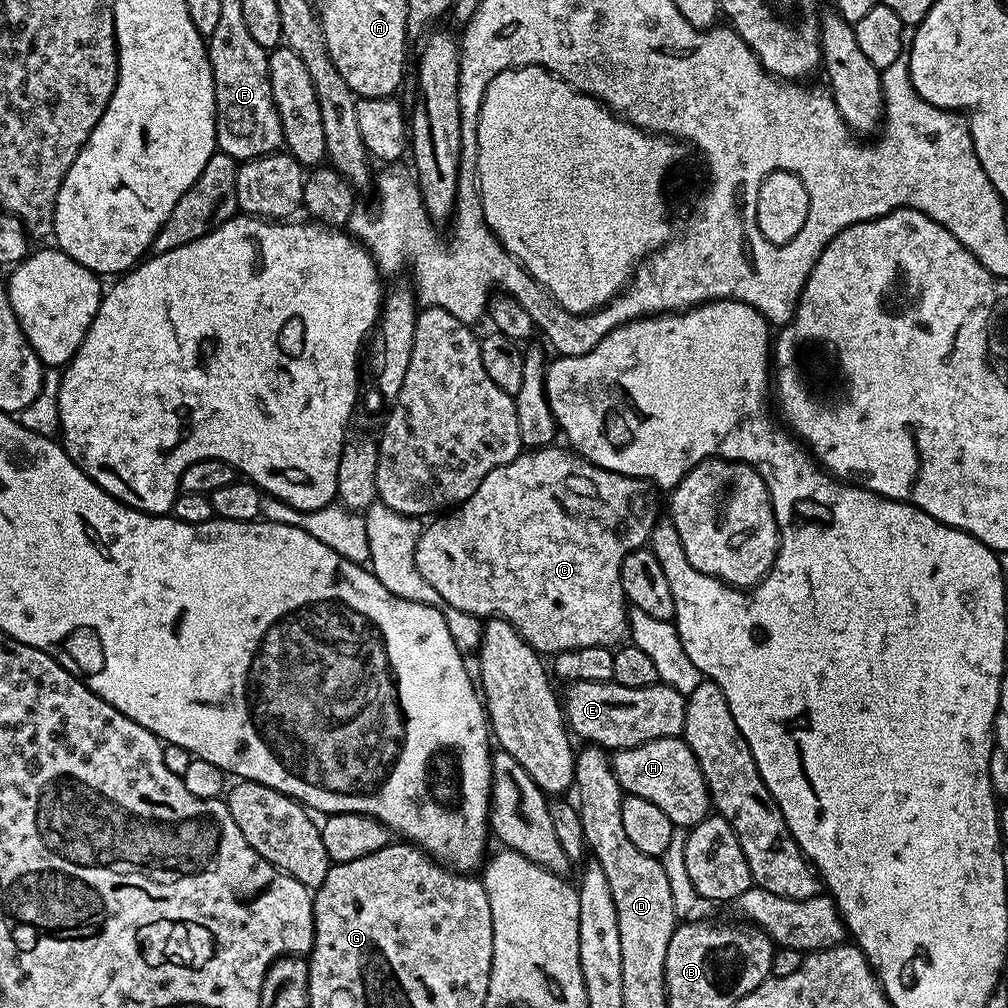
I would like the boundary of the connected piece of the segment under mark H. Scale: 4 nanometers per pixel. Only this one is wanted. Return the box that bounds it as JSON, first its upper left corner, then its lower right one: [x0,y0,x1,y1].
[610,738,712,830]

